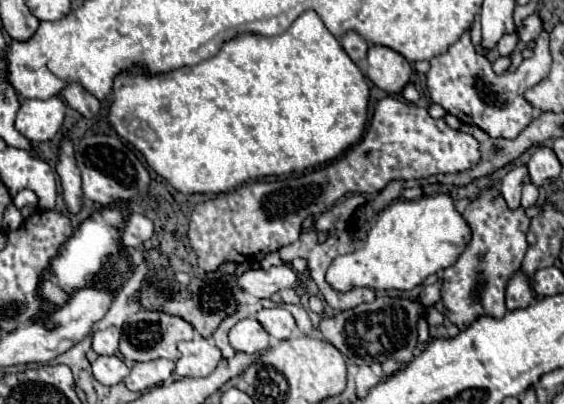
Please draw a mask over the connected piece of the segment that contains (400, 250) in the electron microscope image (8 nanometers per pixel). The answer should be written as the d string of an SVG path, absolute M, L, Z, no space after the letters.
M438 193L438 195L422 195L414 201L396 201L390 203L386 209L380 211L376 225L368 231L368 237L364 245L348 255L340 255L328 269L326 281L336 289L336 291L348 291L352 287L370 287L370 289L400 289L408 291L424 279L440 269L452 267L462 253L462 249L468 245L472 237L470 225L466 219L456 211L454 199L448 193Z

